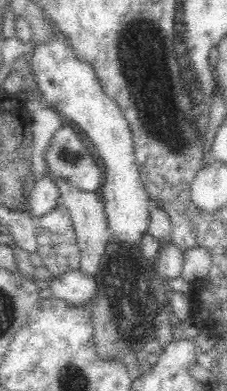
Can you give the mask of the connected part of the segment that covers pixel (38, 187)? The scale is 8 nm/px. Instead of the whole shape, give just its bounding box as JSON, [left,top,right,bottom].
[27,174,61,220]

